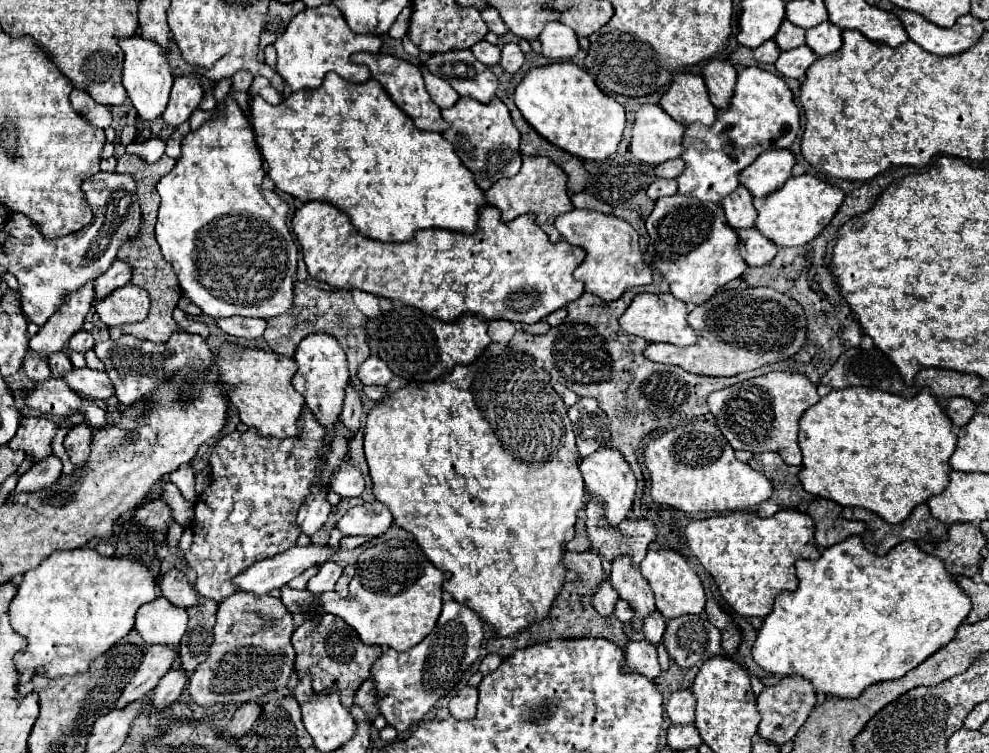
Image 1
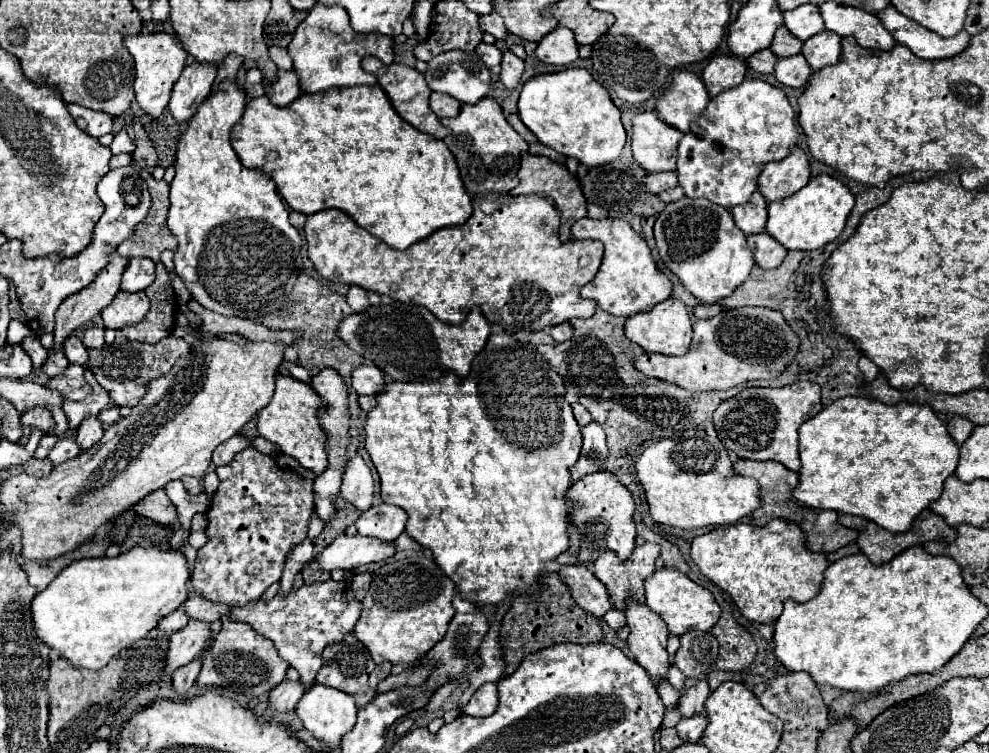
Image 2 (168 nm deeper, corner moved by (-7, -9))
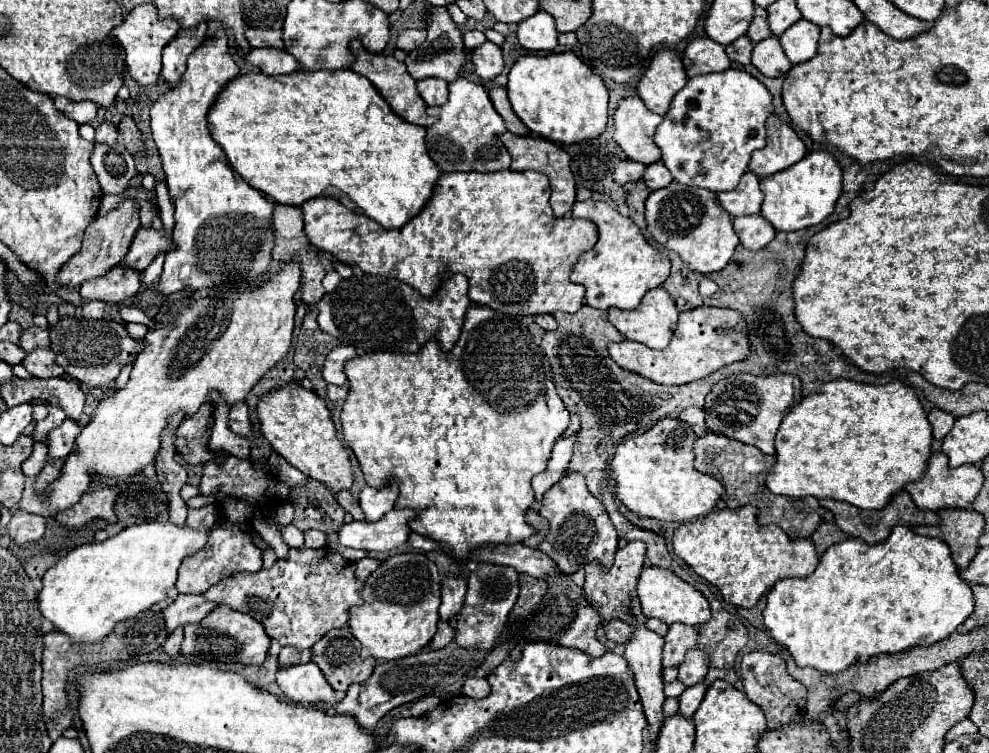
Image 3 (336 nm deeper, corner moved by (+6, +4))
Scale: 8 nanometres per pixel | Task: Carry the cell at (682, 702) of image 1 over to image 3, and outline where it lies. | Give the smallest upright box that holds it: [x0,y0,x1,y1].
[677,649,709,687]

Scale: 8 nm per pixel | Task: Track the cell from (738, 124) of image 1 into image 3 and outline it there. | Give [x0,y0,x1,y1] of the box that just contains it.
[655,71,773,193]

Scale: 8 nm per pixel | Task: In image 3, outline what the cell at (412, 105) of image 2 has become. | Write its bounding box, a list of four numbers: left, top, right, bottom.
[351,39,435,127]

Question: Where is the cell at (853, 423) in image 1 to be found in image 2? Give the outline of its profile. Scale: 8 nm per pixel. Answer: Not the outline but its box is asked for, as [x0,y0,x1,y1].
[794,396,958,532]

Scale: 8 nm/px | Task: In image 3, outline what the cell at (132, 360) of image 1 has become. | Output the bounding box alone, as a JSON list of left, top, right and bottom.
[49,317,145,387]

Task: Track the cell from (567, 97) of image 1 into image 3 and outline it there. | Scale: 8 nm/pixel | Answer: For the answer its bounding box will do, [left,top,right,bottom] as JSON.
[507,53,607,143]

